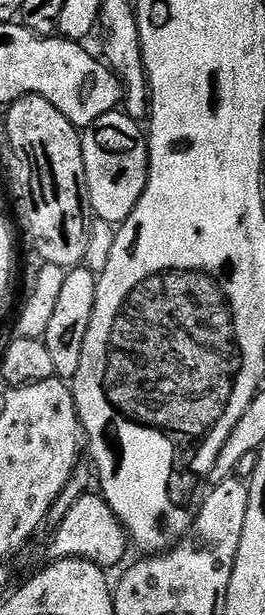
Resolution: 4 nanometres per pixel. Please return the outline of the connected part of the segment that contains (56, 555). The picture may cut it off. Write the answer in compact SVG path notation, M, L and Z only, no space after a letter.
M93 490L81 496L79 502L75 502L75 506L71 506L71 510L67 510L67 515L57 523L52 531L53 537L49 540L48 559L50 561L87 560L92 564L98 564L103 569L112 570L124 558L125 551L130 551L131 548L129 533L126 532L125 527L119 522L115 510L111 510L111 506L106 502L104 496Z

